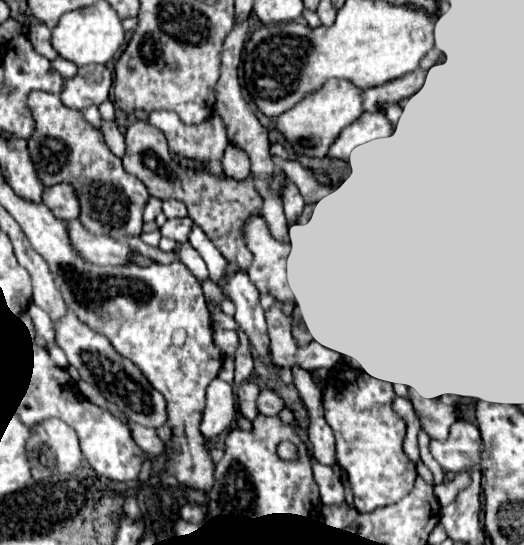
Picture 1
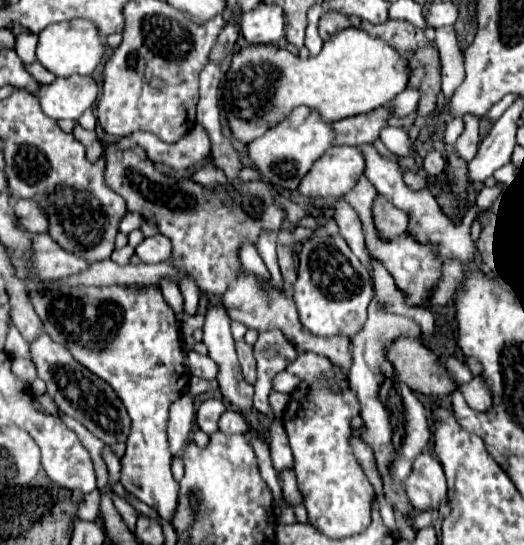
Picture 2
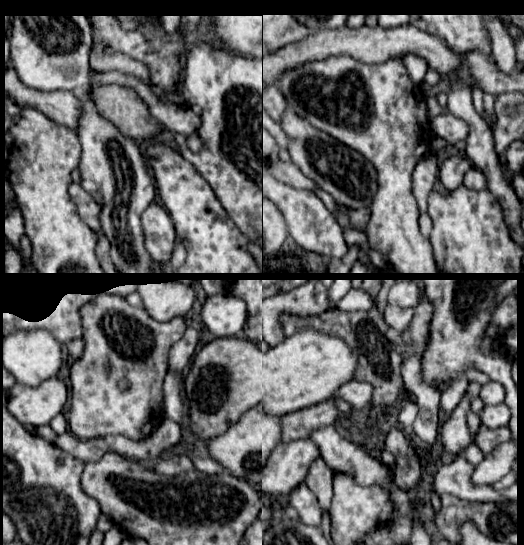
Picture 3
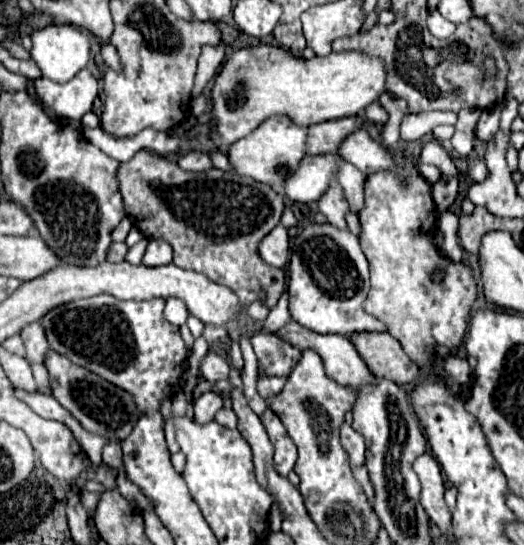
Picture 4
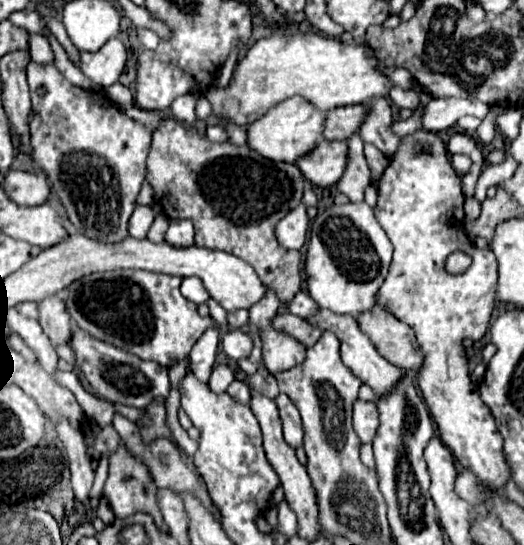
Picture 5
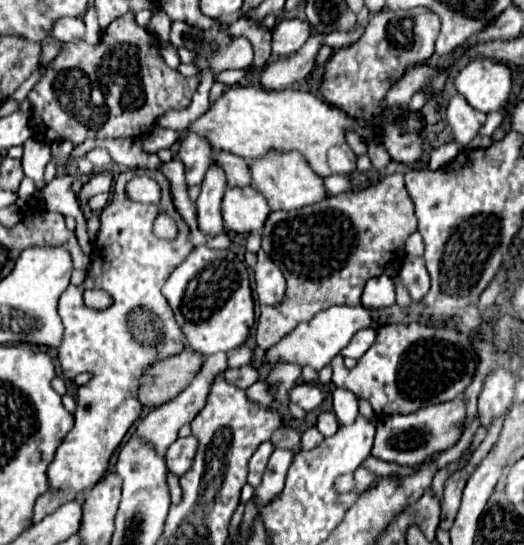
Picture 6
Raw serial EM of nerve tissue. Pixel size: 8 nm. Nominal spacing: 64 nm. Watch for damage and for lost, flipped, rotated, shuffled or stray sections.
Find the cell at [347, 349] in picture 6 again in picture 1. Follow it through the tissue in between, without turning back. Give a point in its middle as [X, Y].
[190, 258]

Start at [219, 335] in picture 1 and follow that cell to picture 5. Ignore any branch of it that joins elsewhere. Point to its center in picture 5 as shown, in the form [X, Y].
[237, 345]

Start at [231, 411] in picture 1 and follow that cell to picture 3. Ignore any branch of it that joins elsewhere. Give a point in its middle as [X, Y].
[425, 173]

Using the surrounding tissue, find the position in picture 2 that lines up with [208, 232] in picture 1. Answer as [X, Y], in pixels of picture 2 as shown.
[182, 251]

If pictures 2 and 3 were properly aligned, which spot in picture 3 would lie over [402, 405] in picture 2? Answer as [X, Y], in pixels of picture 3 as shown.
[127, 156]

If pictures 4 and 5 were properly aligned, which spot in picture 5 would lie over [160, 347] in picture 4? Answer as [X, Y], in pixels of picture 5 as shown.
[177, 322]

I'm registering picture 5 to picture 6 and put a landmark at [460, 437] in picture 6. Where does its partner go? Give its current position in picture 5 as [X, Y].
[88, 377]

